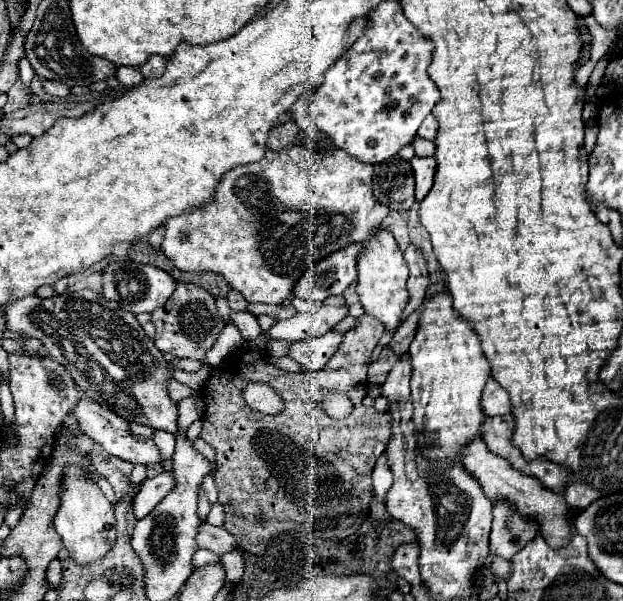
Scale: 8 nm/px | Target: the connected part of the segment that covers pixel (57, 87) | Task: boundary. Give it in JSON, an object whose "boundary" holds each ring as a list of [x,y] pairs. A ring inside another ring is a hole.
{"boundary":[[[44,80],[42,86],[44,86],[44,90],[46,90],[48,94],[52,94],[52,96],[68,96],[68,94],[70,94],[70,88],[68,88],[66,84],[62,84],[62,82]]]}

